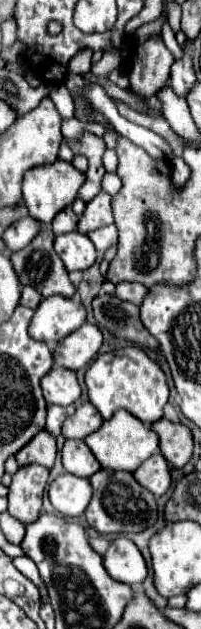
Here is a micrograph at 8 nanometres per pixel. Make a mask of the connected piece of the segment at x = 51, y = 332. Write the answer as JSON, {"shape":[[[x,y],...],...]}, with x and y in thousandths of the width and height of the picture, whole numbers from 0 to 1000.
{"shape":[[[244,472],[194,482],[144,517],[144,533],[184,542],[274,552],[284,542],[323,539],[343,526],[383,526],[423,510],[423,488],[373,475]]]}

